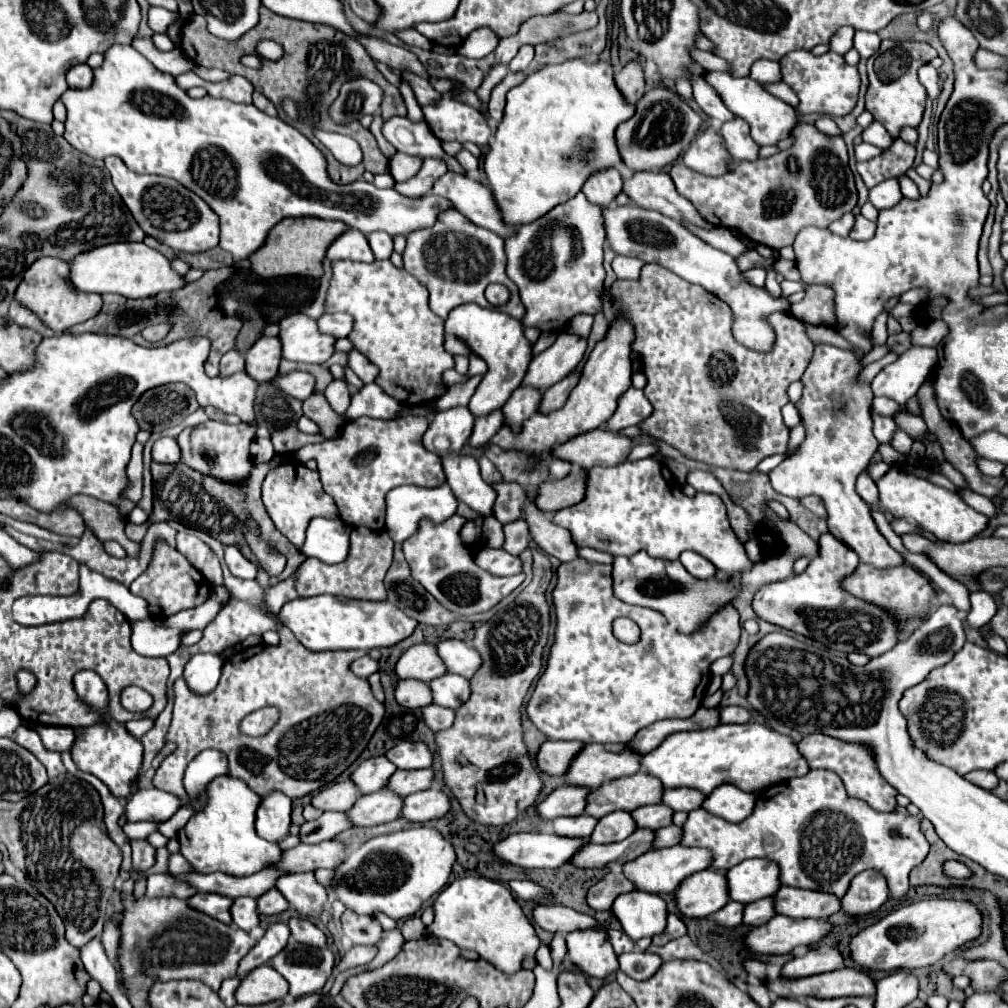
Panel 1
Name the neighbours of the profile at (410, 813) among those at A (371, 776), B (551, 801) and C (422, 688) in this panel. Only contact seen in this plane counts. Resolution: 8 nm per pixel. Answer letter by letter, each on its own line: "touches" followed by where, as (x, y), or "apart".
A: apart
B: apart
C: apart

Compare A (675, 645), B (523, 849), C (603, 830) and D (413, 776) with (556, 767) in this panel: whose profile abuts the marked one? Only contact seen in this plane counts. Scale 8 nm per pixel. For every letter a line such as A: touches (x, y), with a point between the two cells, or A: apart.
A: touches (566, 740)
B: apart
C: apart
D: apart

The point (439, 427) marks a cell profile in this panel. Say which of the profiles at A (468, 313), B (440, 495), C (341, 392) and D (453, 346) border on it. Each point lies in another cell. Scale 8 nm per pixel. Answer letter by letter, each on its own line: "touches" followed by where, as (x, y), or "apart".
A: touches (470, 412)
B: apart
C: apart
D: apart

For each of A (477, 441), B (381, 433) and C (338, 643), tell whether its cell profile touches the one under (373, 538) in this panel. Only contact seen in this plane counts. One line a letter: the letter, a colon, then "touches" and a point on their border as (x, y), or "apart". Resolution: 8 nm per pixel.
A: apart
B: touches (369, 528)
C: touches (343, 597)

